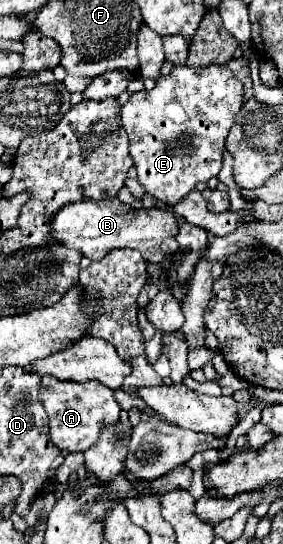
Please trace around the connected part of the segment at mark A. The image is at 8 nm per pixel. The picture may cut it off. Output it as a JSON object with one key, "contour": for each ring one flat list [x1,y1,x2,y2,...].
{"contour":[[43,375,39,399,47,411,49,437,53,445,65,451,87,451,93,443,97,443,103,429,115,427,119,423,121,407,113,399,113,391,97,379,85,383,63,383,53,375]]}

